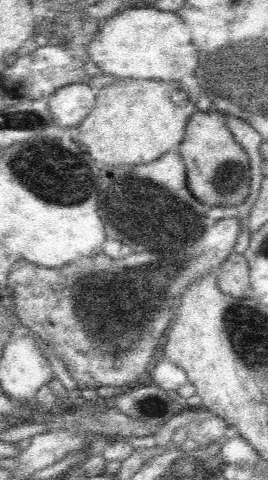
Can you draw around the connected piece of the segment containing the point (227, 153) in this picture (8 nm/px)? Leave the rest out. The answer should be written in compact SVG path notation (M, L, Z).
M194 113L188 120L178 153L185 164L188 190L198 202L224 209L238 207L248 198L251 191L249 158L228 129L224 115Z

